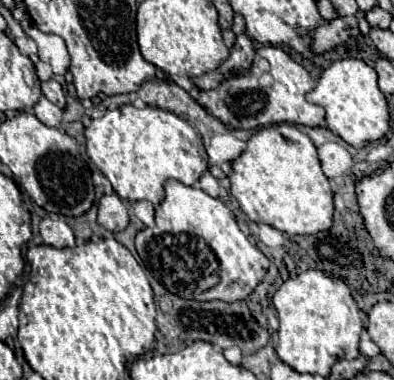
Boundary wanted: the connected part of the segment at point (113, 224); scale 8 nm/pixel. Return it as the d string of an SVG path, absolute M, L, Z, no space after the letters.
M117 193L101 197L97 221L99 221L99 225L103 225L105 229L109 229L113 233L123 231L127 227L127 223L129 223L127 207L121 203L121 199L117 197Z

